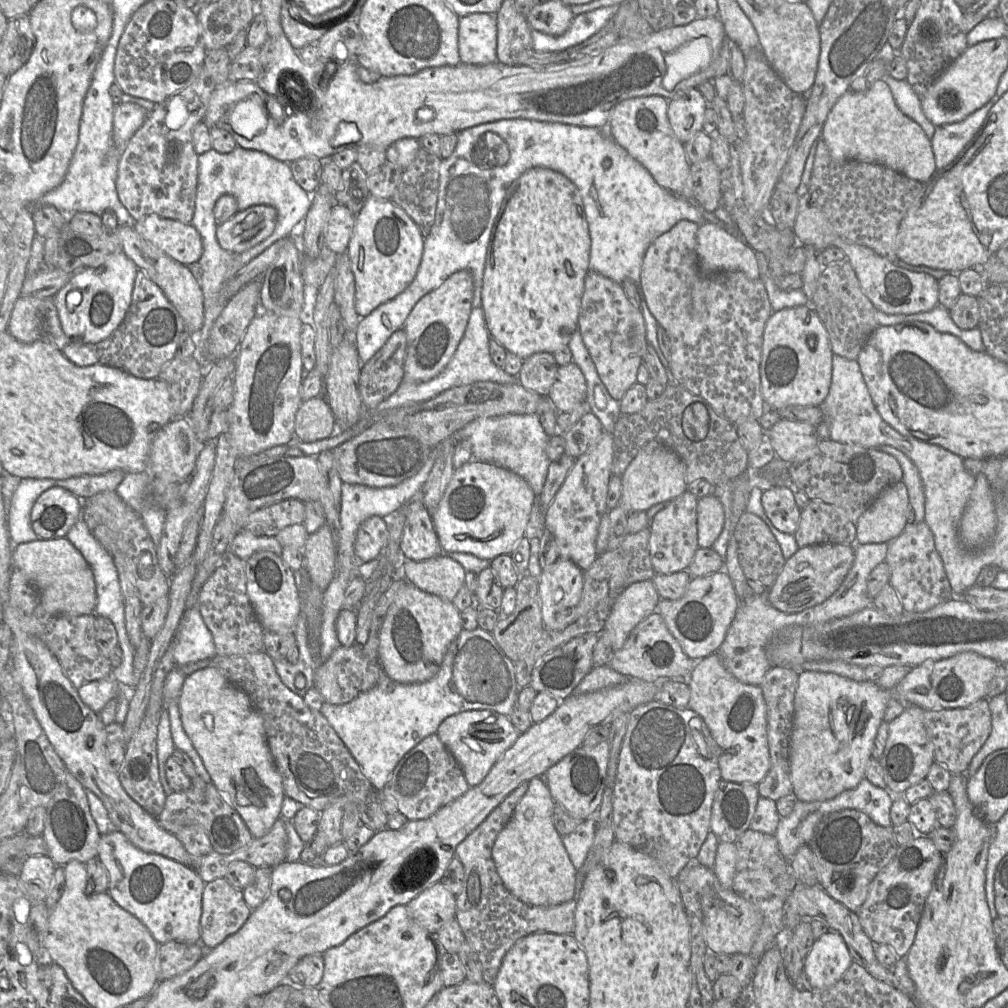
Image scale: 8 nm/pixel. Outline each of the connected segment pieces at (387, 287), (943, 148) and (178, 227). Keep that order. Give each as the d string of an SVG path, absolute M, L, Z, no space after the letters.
M369 195L356 215L347 249L355 280L355 309L360 317L369 315L410 285L421 262L424 239L418 226L401 207L391 200Z
M995 93L987 104L964 120L936 127L931 143L937 170L949 165L974 138L991 108L1000 99L996 96Z
M150 214L138 220L134 229L145 240L180 263L198 263L203 254L201 235L190 223Z

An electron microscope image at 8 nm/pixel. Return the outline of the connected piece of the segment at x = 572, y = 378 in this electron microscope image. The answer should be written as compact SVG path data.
M571 361L559 366L555 381L548 393L548 399L557 412L574 408L577 404L586 402L587 384L579 366Z

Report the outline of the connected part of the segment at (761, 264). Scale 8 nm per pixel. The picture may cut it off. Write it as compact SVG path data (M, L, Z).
M755 252L760 280L766 289L772 311L779 311L787 307L807 305L808 299L802 290L783 291L780 290L775 279L771 276L767 259L762 253Z

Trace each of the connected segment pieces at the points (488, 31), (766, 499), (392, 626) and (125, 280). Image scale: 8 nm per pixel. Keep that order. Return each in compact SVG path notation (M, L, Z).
M473 13L459 18L458 52L460 63L487 65L496 60L495 15Z
M789 484L774 485L763 491L761 504L772 524L780 531L794 534L801 509L794 499L794 488Z
M404 581L379 631L378 657L381 667L393 681L403 684L426 682L438 673L449 646L462 629L460 611L452 601Z
M117 251L102 265L72 275L53 297L62 329L70 342L98 343L121 324L131 305L137 271L137 265L123 251Z

